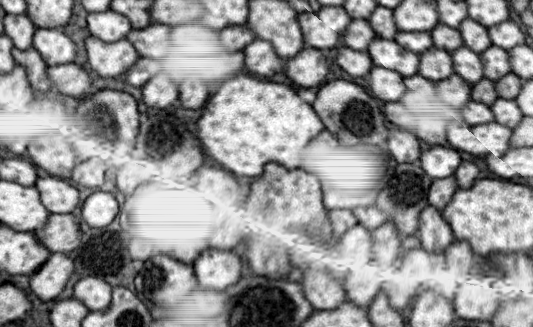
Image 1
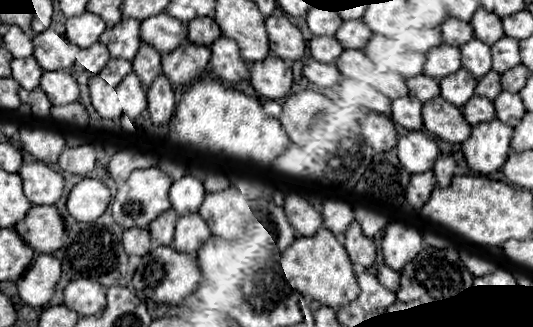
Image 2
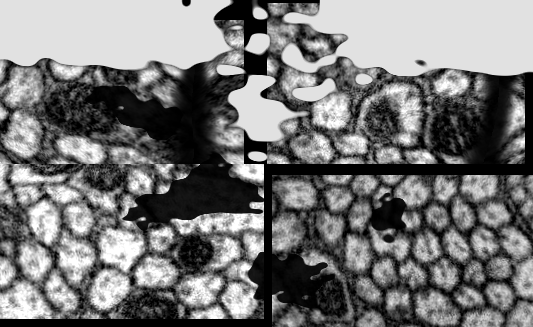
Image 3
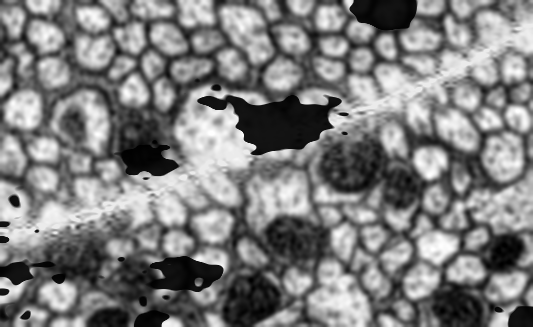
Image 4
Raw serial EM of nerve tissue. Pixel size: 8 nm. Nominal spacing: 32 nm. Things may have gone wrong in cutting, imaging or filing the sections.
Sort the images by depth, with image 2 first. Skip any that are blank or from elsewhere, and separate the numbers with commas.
2, 1, 3, 4

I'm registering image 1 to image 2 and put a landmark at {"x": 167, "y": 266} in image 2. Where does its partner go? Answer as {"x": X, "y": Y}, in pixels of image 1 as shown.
{"x": 164, "y": 272}

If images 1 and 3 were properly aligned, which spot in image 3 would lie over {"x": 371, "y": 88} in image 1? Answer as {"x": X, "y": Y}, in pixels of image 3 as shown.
{"x": 341, "y": 259}

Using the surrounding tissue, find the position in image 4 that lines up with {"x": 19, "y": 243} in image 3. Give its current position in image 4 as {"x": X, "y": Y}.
{"x": 318, "y": 259}

